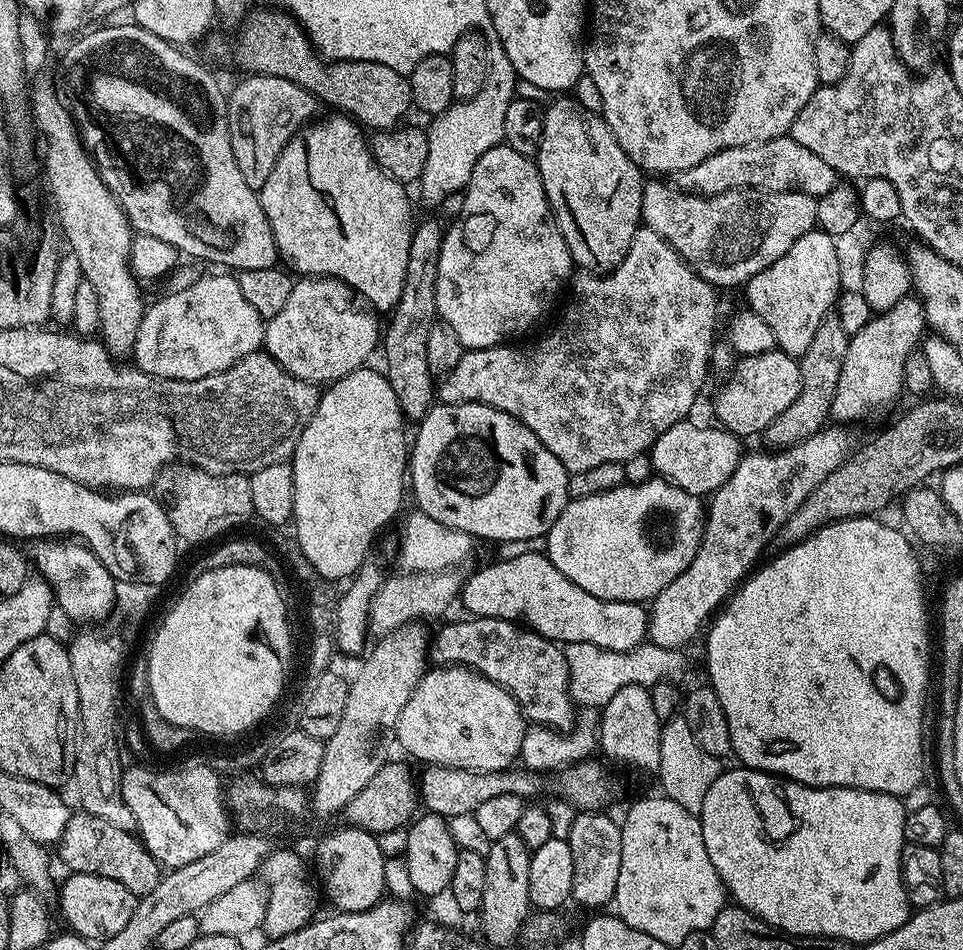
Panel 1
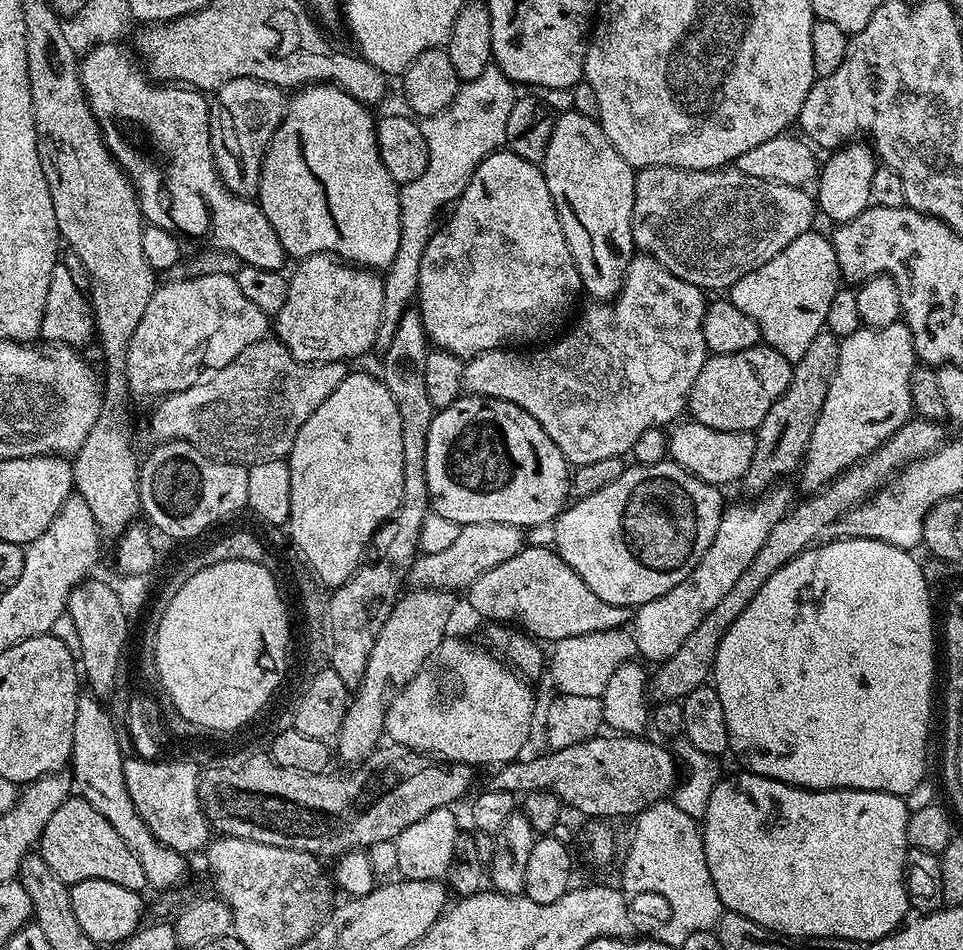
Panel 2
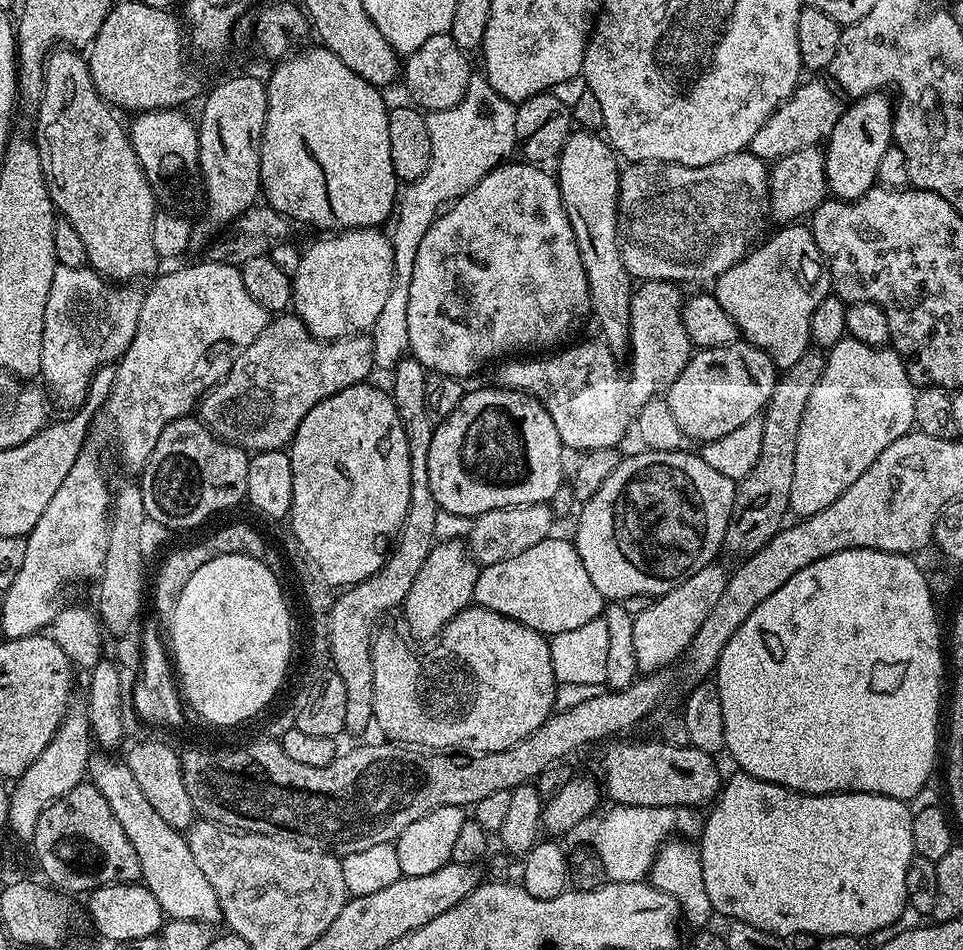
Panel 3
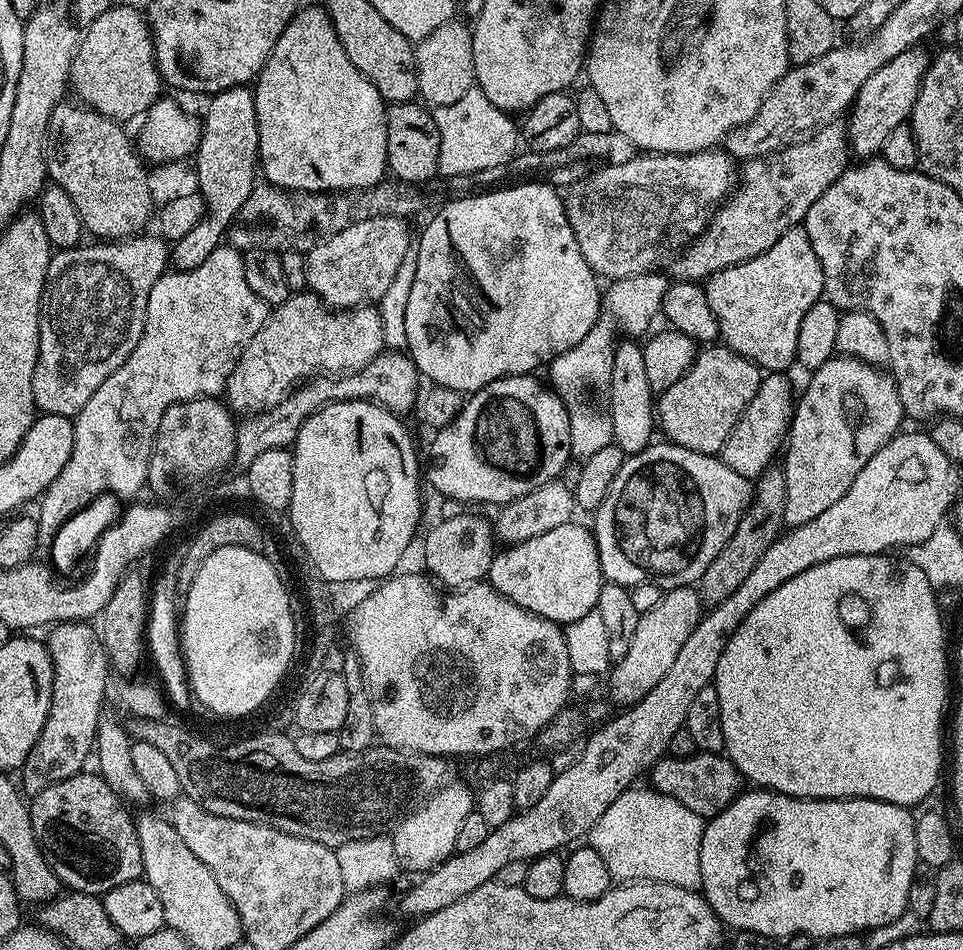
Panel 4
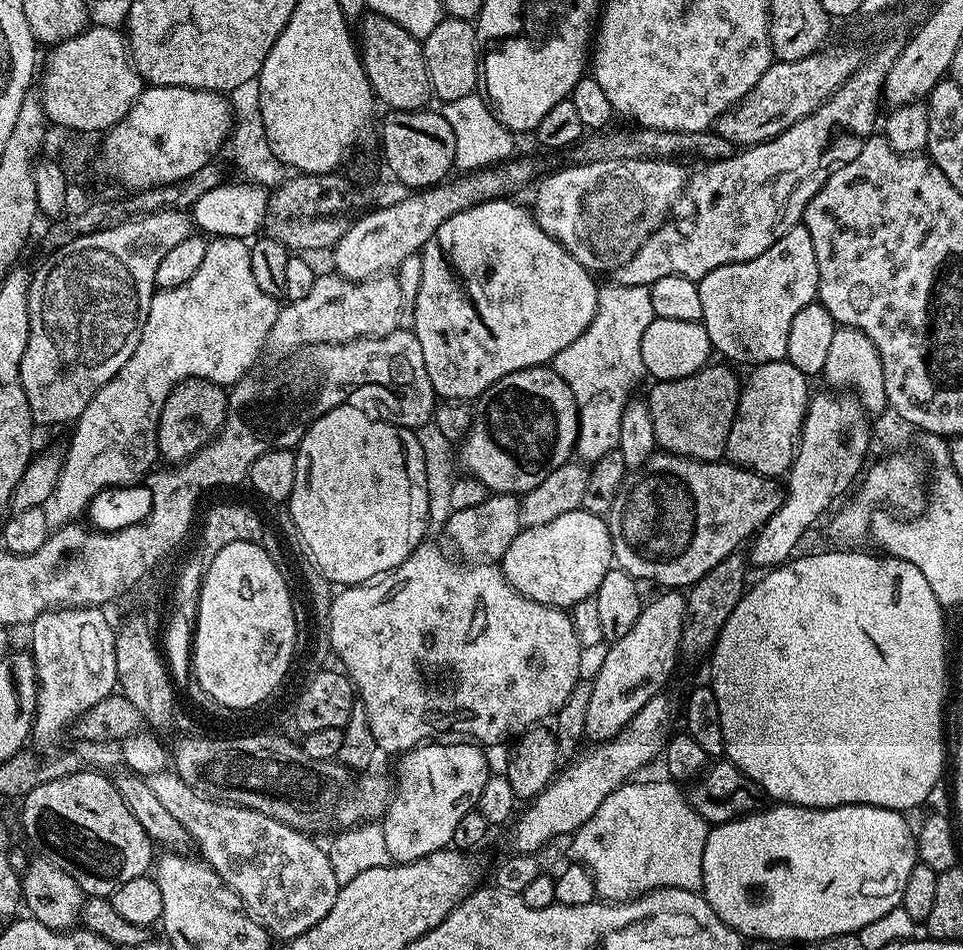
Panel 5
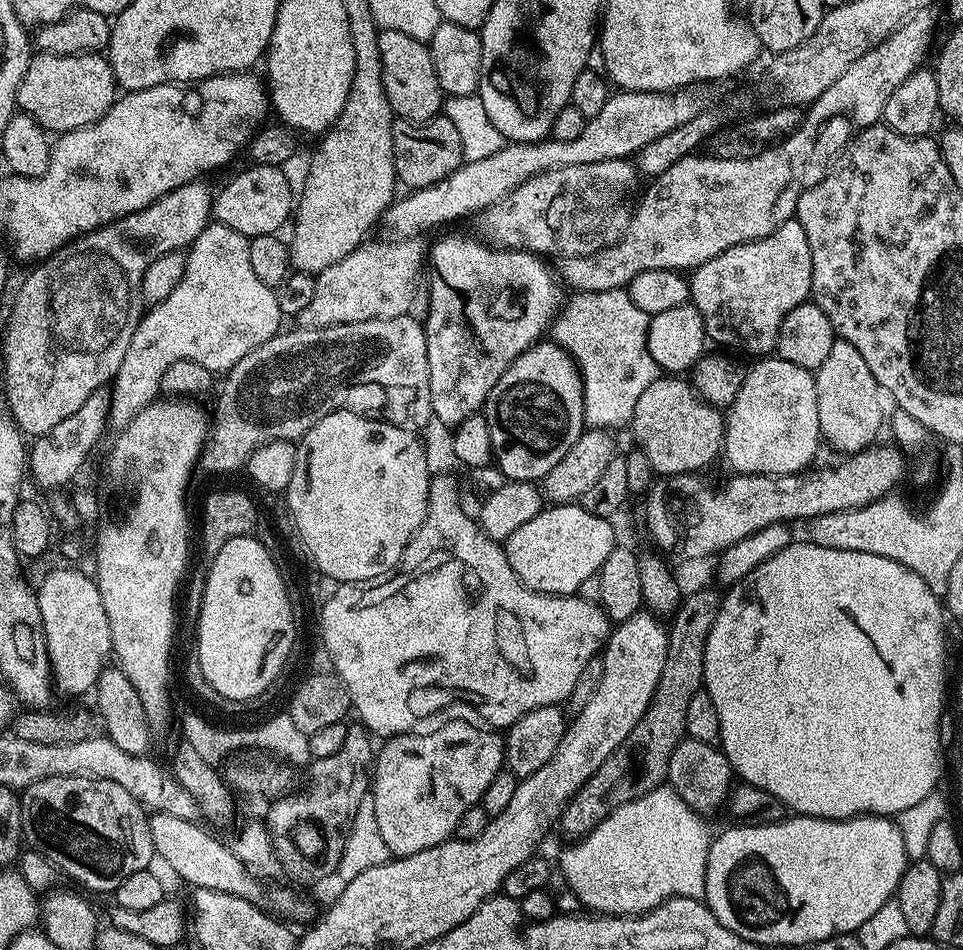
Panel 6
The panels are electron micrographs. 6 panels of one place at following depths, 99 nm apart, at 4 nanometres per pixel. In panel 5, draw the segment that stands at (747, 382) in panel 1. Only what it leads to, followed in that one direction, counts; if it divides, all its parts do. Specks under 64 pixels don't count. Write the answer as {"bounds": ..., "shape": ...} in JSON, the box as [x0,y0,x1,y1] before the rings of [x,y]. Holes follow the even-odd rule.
{"bounds":[646,363,742,462],"shape":[[[709,363],[688,377],[651,385],[653,388],[646,395],[646,403],[650,410],[650,422],[654,422],[657,449],[691,460],[720,462],[725,459],[730,426],[740,401],[742,380],[731,372],[733,369],[727,363],[719,363]]]}

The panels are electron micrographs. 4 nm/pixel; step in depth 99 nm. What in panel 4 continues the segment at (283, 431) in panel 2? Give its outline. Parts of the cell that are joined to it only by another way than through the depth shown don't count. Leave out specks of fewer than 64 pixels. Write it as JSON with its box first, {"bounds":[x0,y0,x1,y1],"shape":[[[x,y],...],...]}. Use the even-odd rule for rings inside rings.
{"bounds":[226,291,385,418],"shape":[[[311,291],[289,295],[286,302],[269,311],[266,322],[242,350],[228,379],[226,403],[237,417],[247,418],[258,412],[269,412],[283,402],[297,386],[321,374],[347,374],[366,367],[385,351],[382,338],[382,318],[372,306],[347,310],[329,310]]]}

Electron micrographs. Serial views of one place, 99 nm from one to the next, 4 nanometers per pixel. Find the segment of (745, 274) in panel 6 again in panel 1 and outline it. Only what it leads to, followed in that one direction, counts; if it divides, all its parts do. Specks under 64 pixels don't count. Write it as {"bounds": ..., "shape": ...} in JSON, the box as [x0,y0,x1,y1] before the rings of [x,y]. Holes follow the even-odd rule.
{"bounds":[747,230,842,358],"shape":[[[821,230],[802,234],[802,238],[798,238],[798,242],[794,242],[794,246],[790,246],[790,250],[785,256],[778,258],[778,262],[766,266],[766,270],[754,274],[754,278],[750,278],[747,282],[747,307],[754,314],[758,314],[758,318],[762,318],[762,322],[766,322],[766,326],[770,326],[770,331],[773,332],[776,339],[776,348],[788,356],[798,358],[802,354],[806,354],[806,349],[810,347],[814,333],[818,331],[818,322],[822,322],[822,318],[833,311],[836,297],[842,291],[840,252],[836,249],[836,244],[837,241],[833,237]]]}

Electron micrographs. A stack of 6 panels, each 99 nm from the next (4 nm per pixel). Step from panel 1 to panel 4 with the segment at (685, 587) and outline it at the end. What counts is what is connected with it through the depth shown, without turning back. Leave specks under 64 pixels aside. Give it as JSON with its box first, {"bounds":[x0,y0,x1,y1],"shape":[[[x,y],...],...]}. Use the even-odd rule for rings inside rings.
{"bounds":[611,587,706,706],"shape":[[[695,587],[669,588],[661,596],[664,597],[653,608],[645,607],[641,611],[638,630],[634,630],[634,642],[630,642],[626,658],[611,665],[612,696],[620,706],[631,706],[646,698],[646,694],[666,678],[666,670],[670,670],[678,650],[682,650],[686,638],[690,638],[694,626],[698,626],[706,611]]]}

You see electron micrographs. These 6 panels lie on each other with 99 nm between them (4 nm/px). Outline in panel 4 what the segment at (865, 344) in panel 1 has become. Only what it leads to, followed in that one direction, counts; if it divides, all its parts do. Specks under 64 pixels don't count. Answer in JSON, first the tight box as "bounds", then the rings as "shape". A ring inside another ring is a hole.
{"bounds":[782,354,906,528],"shape":[[[837,354],[831,360],[815,369],[811,373],[812,381],[804,388],[804,393],[799,393],[798,399],[795,401],[792,409],[792,424],[788,427],[788,435],[786,437],[786,447],[782,452],[782,467],[784,470],[784,477],[786,478],[786,512],[784,514],[784,523],[788,528],[797,528],[806,522],[810,522],[814,518],[818,518],[818,514],[822,514],[825,510],[830,510],[830,506],[834,506],[834,502],[838,502],[838,498],[842,498],[842,494],[846,494],[846,490],[850,490],[854,478],[858,478],[859,472],[862,471],[862,466],[866,466],[866,462],[870,462],[870,458],[874,458],[874,454],[878,454],[878,450],[887,440],[892,439],[901,431],[902,425],[900,423],[906,420],[904,415],[904,407],[898,398],[898,390],[896,389],[896,382],[891,375],[883,367],[867,364],[853,356],[846,356]]]}

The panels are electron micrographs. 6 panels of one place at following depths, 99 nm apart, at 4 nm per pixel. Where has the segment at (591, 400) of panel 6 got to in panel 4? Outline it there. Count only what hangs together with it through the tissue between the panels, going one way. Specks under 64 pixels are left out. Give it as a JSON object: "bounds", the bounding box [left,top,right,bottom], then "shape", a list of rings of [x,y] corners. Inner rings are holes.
{"bounds":[548,270,672,462],"shape":[[[653,270],[646,274],[631,275],[630,278],[611,281],[601,297],[600,316],[590,333],[582,338],[578,346],[556,356],[548,365],[548,371],[550,371],[548,380],[553,391],[568,401],[571,457],[575,461],[582,462],[590,458],[595,451],[602,450],[603,446],[612,443],[612,422],[605,413],[600,411],[599,414],[588,403],[576,404],[572,399],[578,397],[581,392],[592,388],[603,389],[608,384],[610,371],[613,369],[618,332],[624,332],[620,334],[636,338],[639,337],[638,334],[647,330],[652,322],[652,316],[659,315],[663,307],[665,292],[672,283],[666,274],[665,276],[661,271]]]}

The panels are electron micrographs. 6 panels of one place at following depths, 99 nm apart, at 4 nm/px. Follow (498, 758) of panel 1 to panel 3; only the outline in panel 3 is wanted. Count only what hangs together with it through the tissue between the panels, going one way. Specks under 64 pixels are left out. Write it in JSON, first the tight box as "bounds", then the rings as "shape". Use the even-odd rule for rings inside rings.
{"bounds":[372,606,557,754],"shape":[[[469,606],[454,617],[448,625],[440,631],[438,639],[431,645],[432,648],[425,656],[415,656],[398,637],[392,632],[381,631],[372,641],[372,661],[374,662],[374,724],[385,732],[387,739],[418,748],[431,748],[433,750],[447,750],[453,754],[475,754],[477,752],[493,752],[506,750],[514,746],[514,742],[522,742],[542,722],[546,722],[552,715],[555,705],[557,688],[554,666],[551,665],[551,646],[549,637],[543,632],[530,630],[530,626],[522,626],[517,620],[506,618],[494,610],[486,610],[479,606]]]}

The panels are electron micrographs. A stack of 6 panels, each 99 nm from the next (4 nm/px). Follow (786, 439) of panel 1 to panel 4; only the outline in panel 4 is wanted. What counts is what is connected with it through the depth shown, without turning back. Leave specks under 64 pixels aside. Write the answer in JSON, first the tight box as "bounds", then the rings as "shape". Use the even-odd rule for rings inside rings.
{"bounds":[698,466,786,606],"shape":[[[769,466],[755,481],[752,500],[742,514],[734,534],[730,534],[730,542],[718,550],[718,558],[714,558],[714,562],[710,562],[710,566],[706,566],[700,575],[698,591],[705,605],[711,606],[730,598],[730,594],[742,586],[742,581],[750,575],[750,570],[754,570],[758,558],[762,558],[762,554],[770,550],[773,542],[785,531],[785,512],[786,478],[783,467]]]}

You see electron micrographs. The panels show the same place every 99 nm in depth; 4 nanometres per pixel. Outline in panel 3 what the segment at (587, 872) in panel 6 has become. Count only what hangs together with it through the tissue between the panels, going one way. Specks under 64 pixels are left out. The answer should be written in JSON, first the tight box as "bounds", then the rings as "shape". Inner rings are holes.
{"bounds":[594,804,704,883],"shape":[[[618,804],[609,807],[609,812],[600,820],[596,828],[596,844],[594,850],[598,858],[602,858],[605,877],[611,883],[643,881],[652,870],[659,850],[673,834],[679,834],[684,838],[696,838],[704,830],[704,820],[701,813],[695,808],[659,808],[658,806],[626,806]]]}

